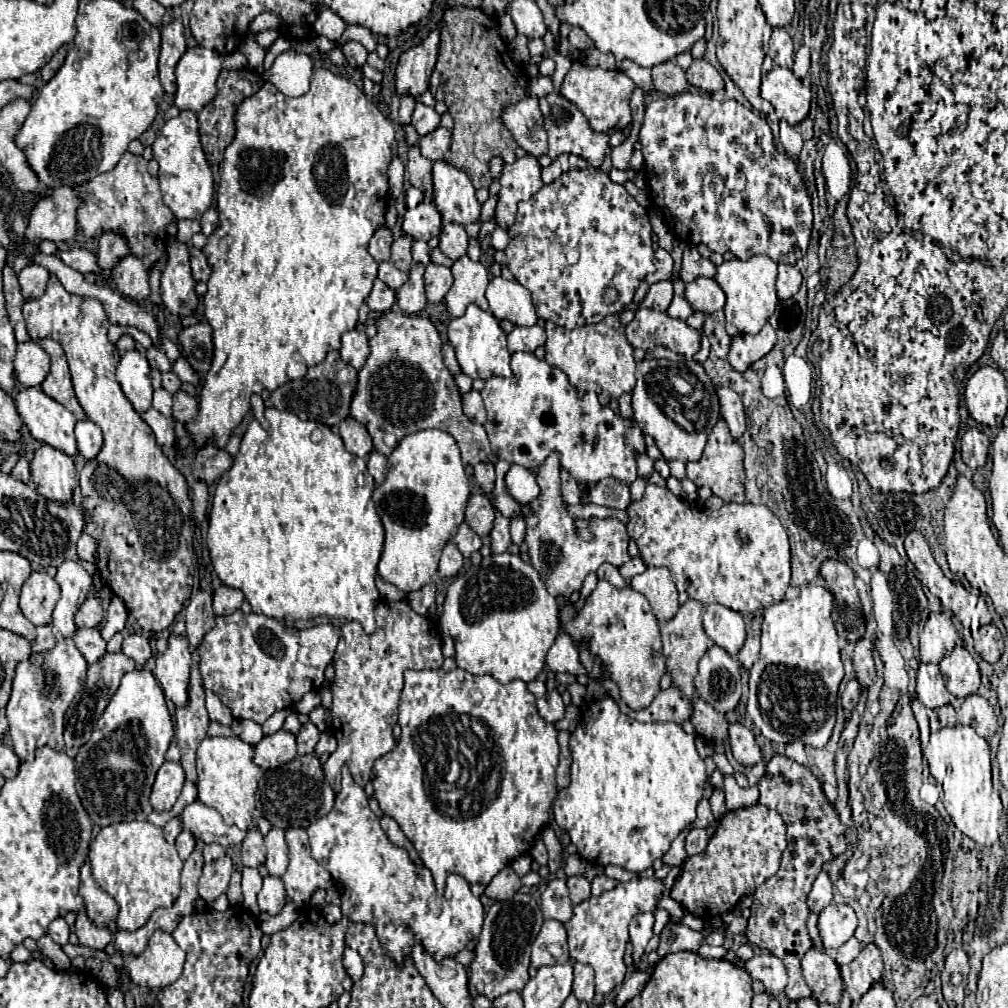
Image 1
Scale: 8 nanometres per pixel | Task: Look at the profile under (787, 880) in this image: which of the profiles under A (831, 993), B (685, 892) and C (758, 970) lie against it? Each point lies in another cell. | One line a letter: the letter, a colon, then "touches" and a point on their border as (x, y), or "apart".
A: touches (803, 975)
B: touches (785, 840)
C: touches (781, 962)

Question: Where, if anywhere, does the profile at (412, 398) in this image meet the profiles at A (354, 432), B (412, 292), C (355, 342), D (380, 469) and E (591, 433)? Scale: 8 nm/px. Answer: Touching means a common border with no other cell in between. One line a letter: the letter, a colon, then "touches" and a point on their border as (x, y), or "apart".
A: touches (365, 428)
B: touches (408, 314)
C: touches (367, 357)
D: touches (380, 452)
E: touches (489, 443)

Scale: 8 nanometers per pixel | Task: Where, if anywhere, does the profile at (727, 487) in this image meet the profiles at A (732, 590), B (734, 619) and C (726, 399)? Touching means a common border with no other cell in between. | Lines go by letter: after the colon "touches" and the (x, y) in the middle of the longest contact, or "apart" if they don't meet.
A: touches (735, 502)
B: apart
C: touches (728, 429)

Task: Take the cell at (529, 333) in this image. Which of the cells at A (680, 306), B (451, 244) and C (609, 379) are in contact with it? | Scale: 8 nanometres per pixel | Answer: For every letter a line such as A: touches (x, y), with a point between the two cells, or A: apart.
A: apart
B: apart
C: touches (546, 336)

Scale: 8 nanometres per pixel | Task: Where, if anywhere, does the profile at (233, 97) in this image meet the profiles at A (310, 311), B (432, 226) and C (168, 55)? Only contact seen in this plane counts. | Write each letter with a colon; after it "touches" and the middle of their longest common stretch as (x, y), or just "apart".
A: touches (235, 121)
B: apart
C: apart

